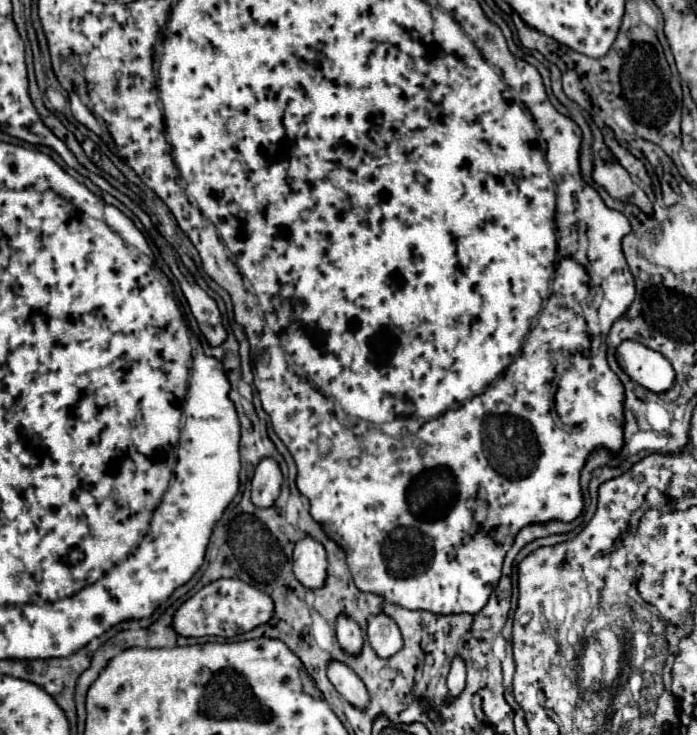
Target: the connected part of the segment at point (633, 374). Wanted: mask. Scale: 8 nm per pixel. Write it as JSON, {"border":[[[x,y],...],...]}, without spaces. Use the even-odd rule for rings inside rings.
{"border":[[[625,340],[617,348],[617,362],[631,380],[655,394],[663,394],[675,384],[675,370],[667,358],[639,342]]]}

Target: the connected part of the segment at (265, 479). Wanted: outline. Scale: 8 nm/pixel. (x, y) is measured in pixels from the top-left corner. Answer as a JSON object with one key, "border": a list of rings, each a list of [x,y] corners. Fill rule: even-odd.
{"border":[[[273,458],[261,460],[261,464],[255,470],[255,476],[251,480],[251,500],[259,508],[269,508],[281,492],[281,470]]]}

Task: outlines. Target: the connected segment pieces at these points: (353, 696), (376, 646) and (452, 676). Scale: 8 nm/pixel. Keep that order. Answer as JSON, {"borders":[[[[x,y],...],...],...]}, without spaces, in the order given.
{"borders":[[[[331,662],[327,676],[331,680],[331,684],[337,688],[337,692],[357,710],[367,710],[369,706],[369,692],[365,688],[365,684],[361,682],[361,678],[347,668],[341,662]]],[[[385,614],[371,616],[367,636],[369,636],[373,650],[379,654],[379,658],[391,658],[403,648],[399,626]]],[[[459,656],[451,664],[451,670],[447,676],[447,688],[453,698],[457,698],[465,688],[465,662]]]]}

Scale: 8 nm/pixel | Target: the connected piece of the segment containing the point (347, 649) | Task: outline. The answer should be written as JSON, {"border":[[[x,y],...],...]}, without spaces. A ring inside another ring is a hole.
{"border":[[[341,616],[337,620],[337,640],[345,654],[359,654],[363,648],[363,632],[357,622]]]}

